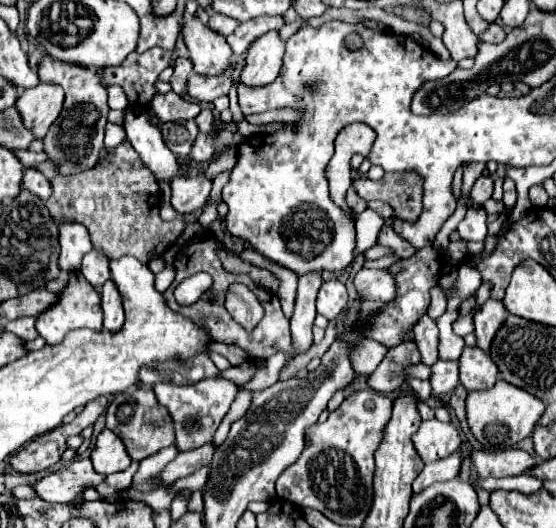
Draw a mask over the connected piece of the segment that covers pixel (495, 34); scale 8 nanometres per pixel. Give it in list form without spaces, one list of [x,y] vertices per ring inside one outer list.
[[[492,24],[482,36],[480,36],[480,40],[486,40],[486,42],[502,42],[504,40],[504,36],[506,36],[506,32],[504,32],[504,28],[500,26],[500,24]]]

